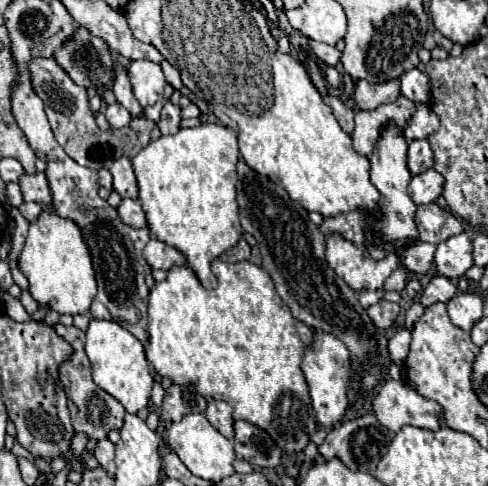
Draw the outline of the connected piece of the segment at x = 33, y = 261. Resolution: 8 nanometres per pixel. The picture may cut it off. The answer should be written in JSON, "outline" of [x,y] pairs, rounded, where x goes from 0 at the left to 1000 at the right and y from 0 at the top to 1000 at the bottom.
{"outline":[[[92,424],[59,461],[59,481],[39,527],[39,551],[59,576],[59,601],[76,621],[100,626],[100,634],[121,646],[145,650],[170,646],[186,634],[199,605],[199,580],[182,510],[174,506],[174,490],[166,490],[158,461],[141,457],[141,449],[117,449],[105,424]]]}

